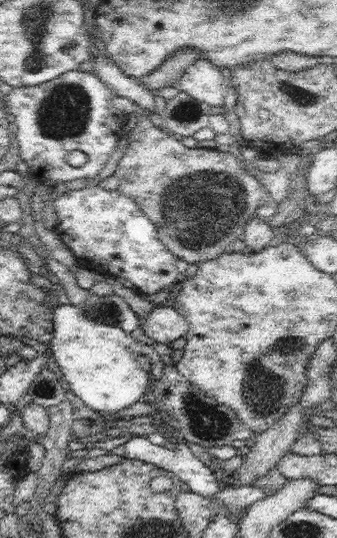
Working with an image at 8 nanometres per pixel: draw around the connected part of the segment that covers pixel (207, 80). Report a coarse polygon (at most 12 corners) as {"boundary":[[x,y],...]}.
{"boundary":[[203,58],[176,87],[216,111],[229,90],[222,70]]}

